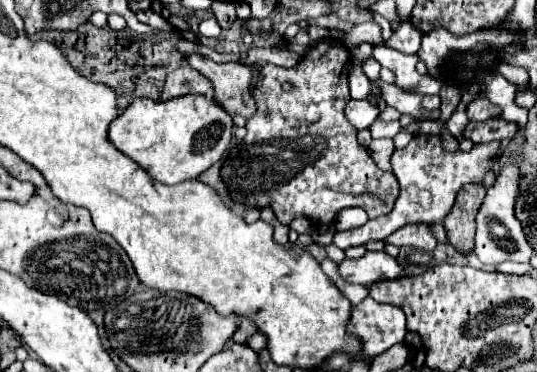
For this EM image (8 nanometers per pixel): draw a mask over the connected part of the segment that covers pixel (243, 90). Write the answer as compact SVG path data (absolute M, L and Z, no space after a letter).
M187 54L189 64L207 76L215 90L215 100L231 114L251 118L255 114L255 98L251 94L253 70L259 70L261 64L245 66L241 62L217 64L199 54Z

